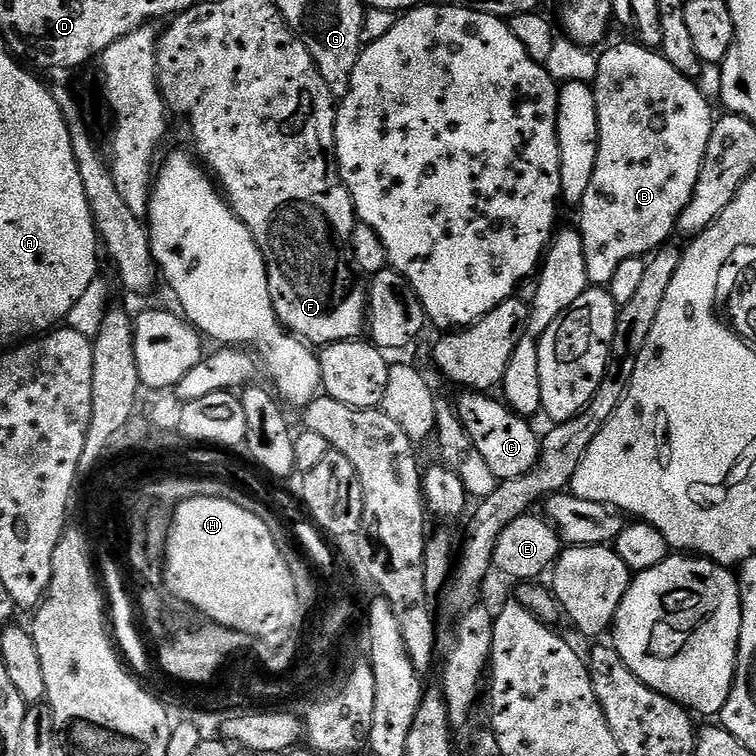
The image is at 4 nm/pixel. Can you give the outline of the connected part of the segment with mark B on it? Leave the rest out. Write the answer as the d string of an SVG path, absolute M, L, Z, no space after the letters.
M635 42L627 43L616 44L613 48L605 47L603 49L605 52L599 53L598 74L594 81L596 105L598 106L598 134L600 135L598 158L594 166L594 178L590 178L590 186L586 189L582 202L578 205L578 212L580 212L578 231L582 238L582 246L586 250L586 274L588 275L589 285L592 286L611 285L614 270L618 270L618 266L622 266L622 262L626 262L635 256L647 257L671 241L668 239L671 238L672 232L677 231L678 218L686 210L686 206L694 194L694 188L698 186L698 174L702 170L702 162L706 158L706 146L710 142L714 123L713 105L700 93L695 79L683 76L681 72L674 70L674 66L670 66L670 62L666 62L666 58L659 51L643 48Z

